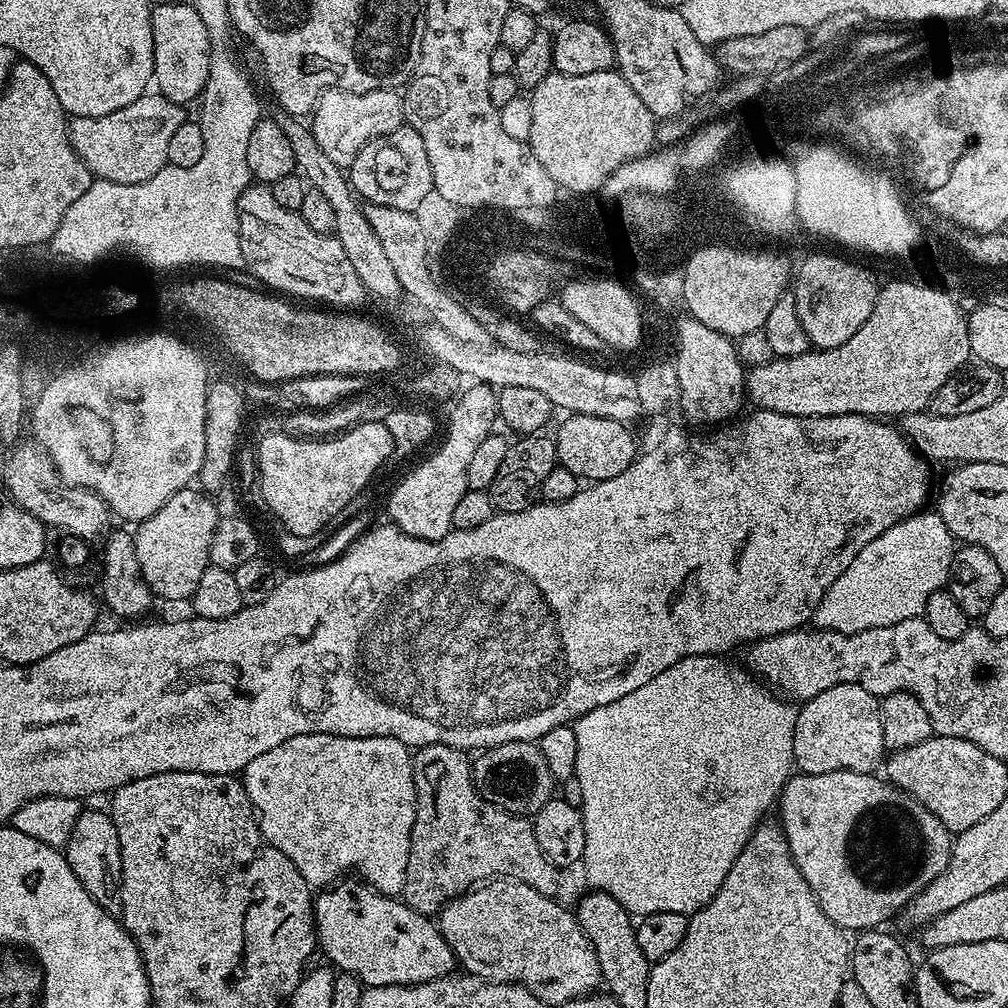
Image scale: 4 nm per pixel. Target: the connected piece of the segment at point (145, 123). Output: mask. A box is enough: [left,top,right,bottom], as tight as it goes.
[68,94,186,184]

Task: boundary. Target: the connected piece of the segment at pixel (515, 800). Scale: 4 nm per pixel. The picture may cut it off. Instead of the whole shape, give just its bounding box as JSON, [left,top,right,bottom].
[472,740,554,818]

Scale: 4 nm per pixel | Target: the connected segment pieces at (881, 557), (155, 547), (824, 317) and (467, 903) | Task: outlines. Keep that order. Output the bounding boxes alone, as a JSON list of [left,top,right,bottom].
[[815,510,954,636],[135,486,221,601],[794,256,878,349],[438,878,602,1006]]

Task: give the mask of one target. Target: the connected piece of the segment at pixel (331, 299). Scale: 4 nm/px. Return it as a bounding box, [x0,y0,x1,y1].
[238,183,366,310]

